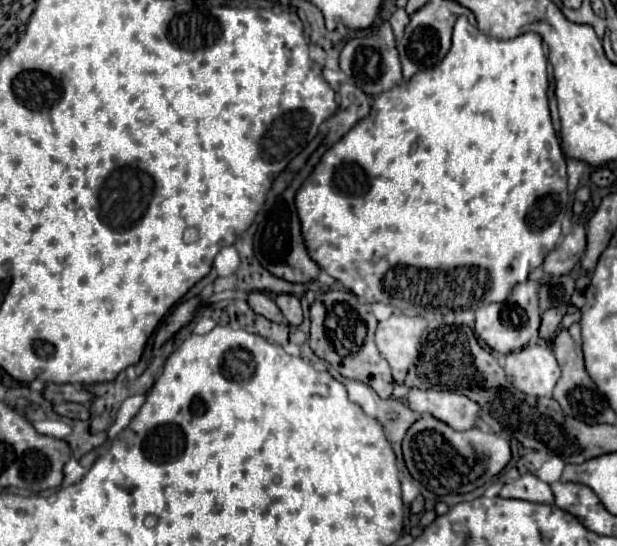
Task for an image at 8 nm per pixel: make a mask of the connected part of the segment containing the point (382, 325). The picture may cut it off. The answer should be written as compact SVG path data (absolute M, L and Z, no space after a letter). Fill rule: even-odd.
M397 316L379 322L375 342L381 356L389 362L397 384L403 382L415 354L419 352L419 338L425 328L425 320L419 316Z

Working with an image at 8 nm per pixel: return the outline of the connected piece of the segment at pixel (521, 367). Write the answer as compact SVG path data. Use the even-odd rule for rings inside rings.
M535 344L505 356L505 372L509 382L529 394L549 398L559 380L559 364L551 348Z

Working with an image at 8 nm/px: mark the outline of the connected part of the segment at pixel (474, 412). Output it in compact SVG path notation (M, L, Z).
M409 390L409 408L433 414L453 430L471 430L479 422L479 404L451 390Z

